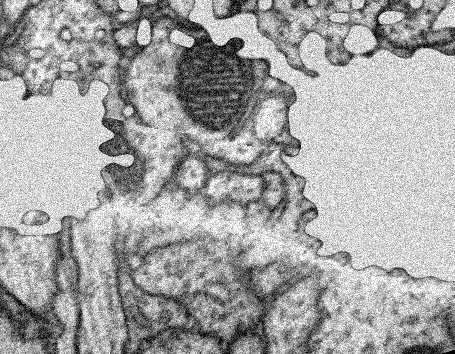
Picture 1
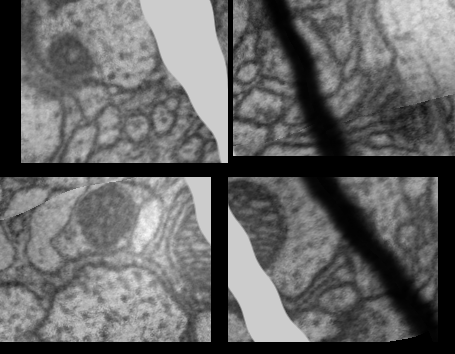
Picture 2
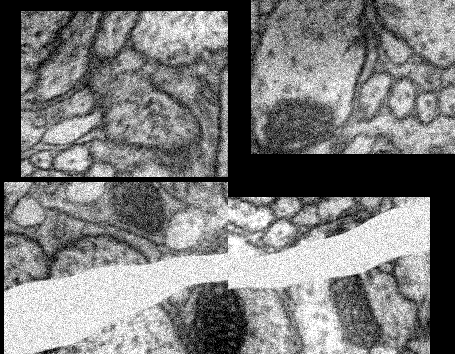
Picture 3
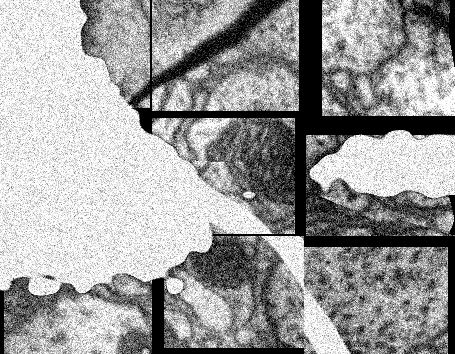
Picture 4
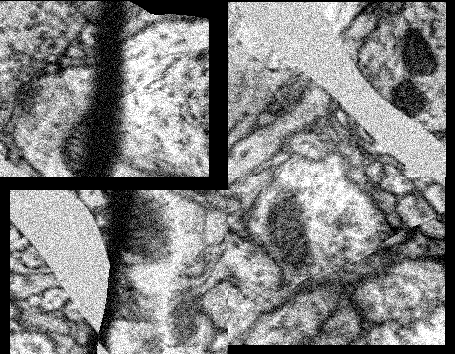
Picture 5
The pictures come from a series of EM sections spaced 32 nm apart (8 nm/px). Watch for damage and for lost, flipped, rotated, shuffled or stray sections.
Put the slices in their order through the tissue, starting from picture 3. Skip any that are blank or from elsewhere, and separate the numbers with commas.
3, 1, 4, 5, 2

